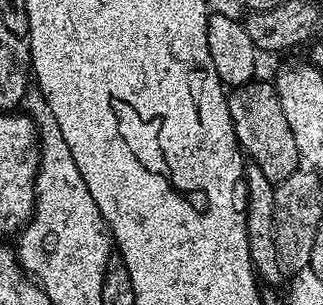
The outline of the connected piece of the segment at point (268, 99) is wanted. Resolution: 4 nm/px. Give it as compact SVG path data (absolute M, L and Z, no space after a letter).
M260 82L243 83L241 87L231 88L228 108L241 151L251 163L258 165L258 169L262 169L265 177L275 185L286 181L290 173L298 170L302 160L298 145L294 145L294 133L290 133L290 125L282 114L282 101L278 101L275 86L271 82Z

